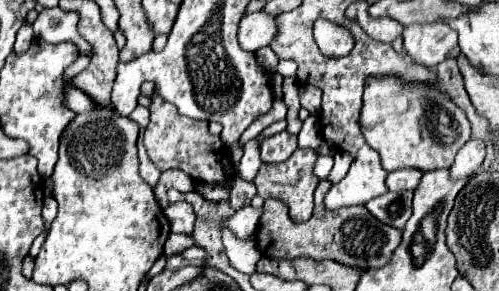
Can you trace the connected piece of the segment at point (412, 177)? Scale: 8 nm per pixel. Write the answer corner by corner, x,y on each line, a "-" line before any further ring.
404,168
404,170
390,172
386,184
388,184
390,192
404,192
404,190
412,190
414,192
416,184
420,184
420,176
422,176
420,170

